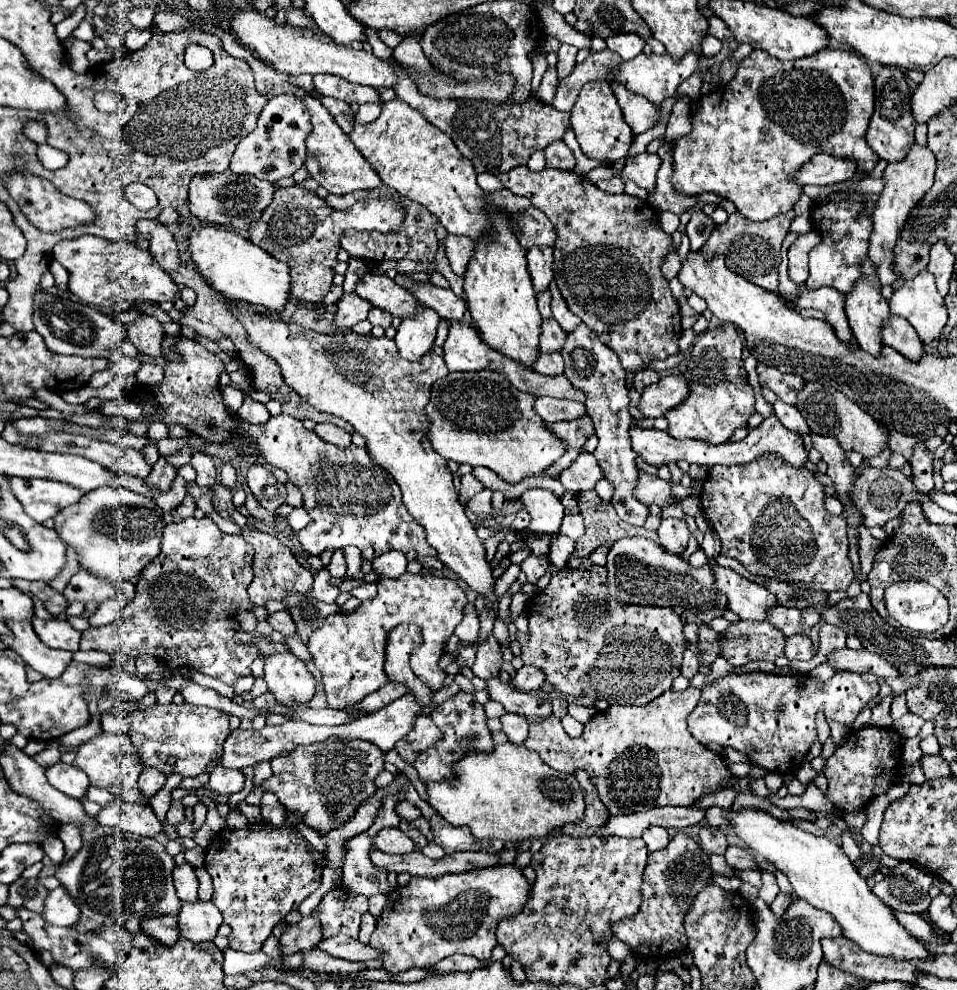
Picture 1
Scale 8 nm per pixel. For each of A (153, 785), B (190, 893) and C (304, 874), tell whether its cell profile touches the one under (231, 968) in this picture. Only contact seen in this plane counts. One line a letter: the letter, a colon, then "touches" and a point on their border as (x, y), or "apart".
A: apart
B: apart
C: touches (243, 950)

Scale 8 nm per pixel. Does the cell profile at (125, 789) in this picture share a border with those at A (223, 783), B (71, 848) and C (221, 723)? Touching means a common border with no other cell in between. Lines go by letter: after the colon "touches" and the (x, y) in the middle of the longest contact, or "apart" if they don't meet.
A: apart
B: apart
C: touches (136, 752)

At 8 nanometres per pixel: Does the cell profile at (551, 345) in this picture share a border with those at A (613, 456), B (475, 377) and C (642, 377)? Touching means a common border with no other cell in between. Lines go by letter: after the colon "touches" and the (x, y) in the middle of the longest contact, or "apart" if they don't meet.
A: touches (564, 342)
B: apart
C: apart

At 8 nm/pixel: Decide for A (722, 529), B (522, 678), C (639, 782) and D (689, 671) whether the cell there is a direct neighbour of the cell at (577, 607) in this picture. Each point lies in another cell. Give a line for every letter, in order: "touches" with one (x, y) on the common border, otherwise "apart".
A: apart
B: touches (540, 668)
C: touches (643, 704)
D: touches (682, 660)

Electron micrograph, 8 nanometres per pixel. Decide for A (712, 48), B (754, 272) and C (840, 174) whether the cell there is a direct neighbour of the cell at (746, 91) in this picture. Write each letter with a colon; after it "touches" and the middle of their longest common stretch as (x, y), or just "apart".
A: apart
B: touches (762, 220)
C: touches (830, 154)

